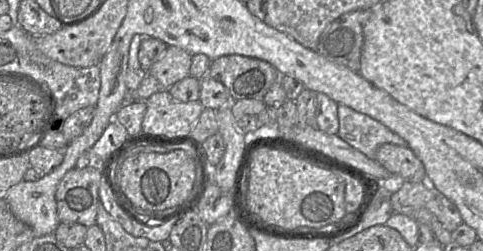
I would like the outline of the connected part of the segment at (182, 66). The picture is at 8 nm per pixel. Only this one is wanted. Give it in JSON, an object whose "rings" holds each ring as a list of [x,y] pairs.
{"rings":[[[167,46],[162,58],[155,62],[148,74],[154,76],[164,87],[169,89],[174,83],[190,75],[192,55],[185,50]]]}

